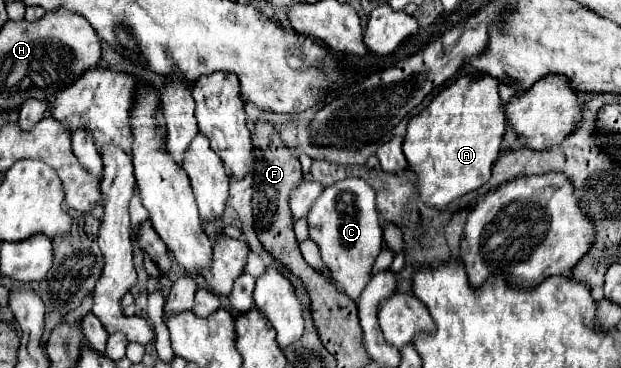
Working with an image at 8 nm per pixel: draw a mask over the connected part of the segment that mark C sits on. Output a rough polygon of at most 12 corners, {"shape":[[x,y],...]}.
{"shape":[[348,177],[306,215],[336,285],[354,301],[382,249],[374,189]]}

